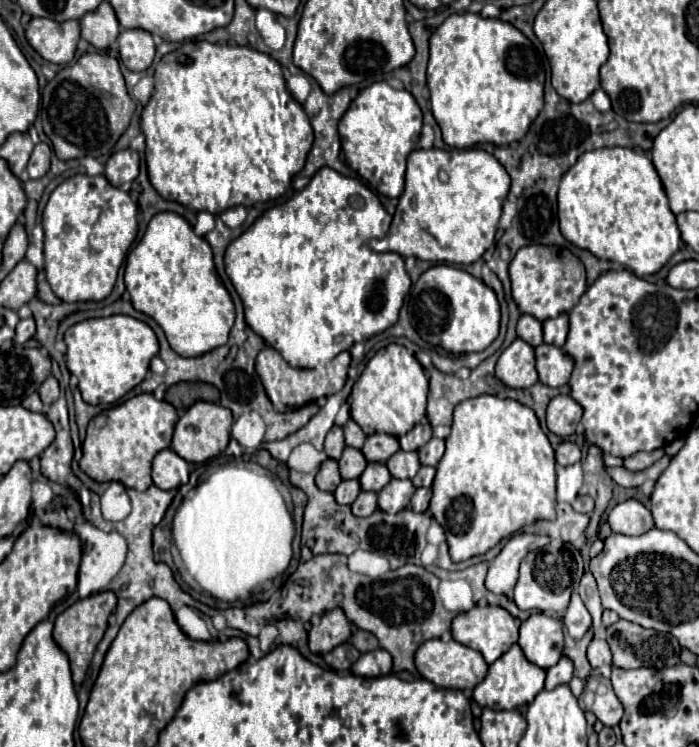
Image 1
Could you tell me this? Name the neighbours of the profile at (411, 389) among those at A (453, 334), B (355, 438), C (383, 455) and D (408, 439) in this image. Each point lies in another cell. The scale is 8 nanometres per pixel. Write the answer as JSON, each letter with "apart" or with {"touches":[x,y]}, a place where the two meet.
{"A":"apart","B":{"touches":[359,425]},"C":{"touches":[384,433]},"D":{"touches":[410,428]}}

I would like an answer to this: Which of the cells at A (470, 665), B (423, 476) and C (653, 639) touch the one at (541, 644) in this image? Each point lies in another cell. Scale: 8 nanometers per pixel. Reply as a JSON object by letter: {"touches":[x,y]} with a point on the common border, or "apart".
{"A":"apart","B":"apart","C":"apart"}

